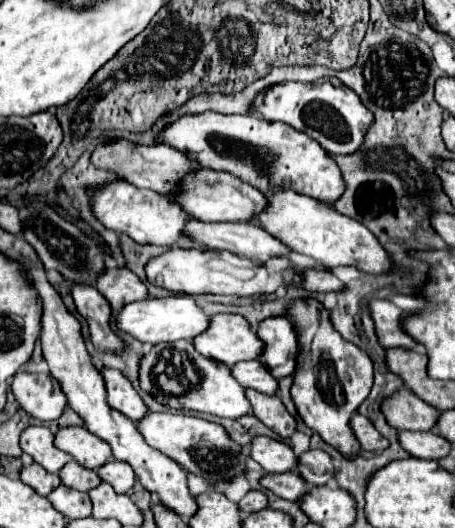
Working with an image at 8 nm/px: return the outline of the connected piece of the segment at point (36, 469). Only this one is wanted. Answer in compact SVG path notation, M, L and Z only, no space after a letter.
M30 464L30 466L24 466L20 470L20 480L28 486L32 486L38 494L42 496L48 496L52 492L52 488L56 488L60 484L60 478L58 474L50 474L46 472L40 464Z

